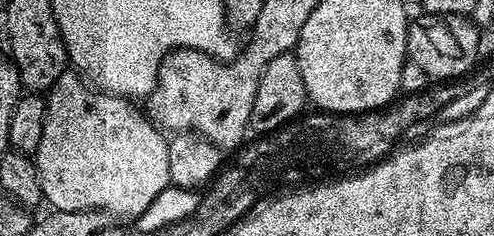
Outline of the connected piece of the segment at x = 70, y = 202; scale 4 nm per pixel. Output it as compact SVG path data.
M66 69L61 76L53 82L47 92L47 106L45 120L43 121L43 137L39 137L39 149L35 152L38 181L41 182L41 194L44 202L50 203L53 211L104 211L110 216L130 215L139 216L161 190L170 186L169 182L169 145L166 136L160 127L149 118L148 114L136 102L120 95L111 95L108 91L94 89L76 70Z

